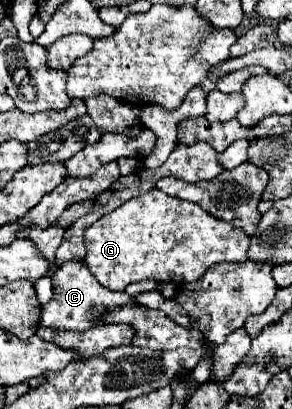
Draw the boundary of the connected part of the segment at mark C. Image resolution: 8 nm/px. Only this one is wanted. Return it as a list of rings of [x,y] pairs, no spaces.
[[[66,261],[58,267],[58,271],[52,275],[54,295],[48,305],[42,307],[42,325],[54,327],[54,329],[66,329],[66,331],[86,331],[90,327],[96,327],[100,323],[128,323],[136,329],[136,337],[132,341],[134,347],[148,347],[148,349],[178,349],[178,347],[190,347],[198,349],[204,345],[204,335],[198,333],[198,329],[182,327],[174,321],[170,321],[162,311],[146,309],[134,303],[134,299],[128,293],[118,293],[102,287],[94,275],[88,271],[86,265],[78,261]]]

